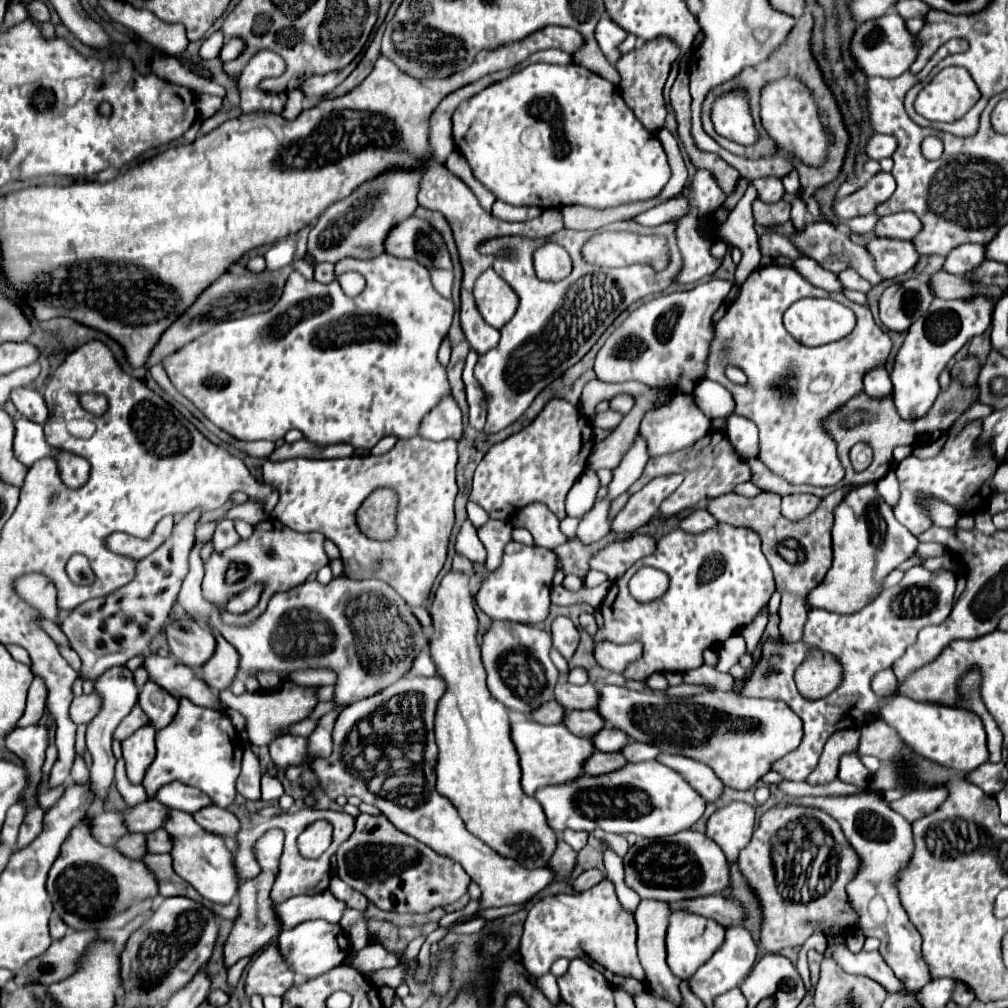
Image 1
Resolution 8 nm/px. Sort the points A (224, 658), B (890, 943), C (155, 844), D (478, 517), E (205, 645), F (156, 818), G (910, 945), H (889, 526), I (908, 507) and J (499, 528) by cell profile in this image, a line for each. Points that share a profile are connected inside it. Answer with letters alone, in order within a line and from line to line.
A
B G
C
D
E
F
H
I
J

